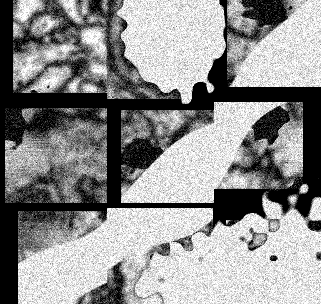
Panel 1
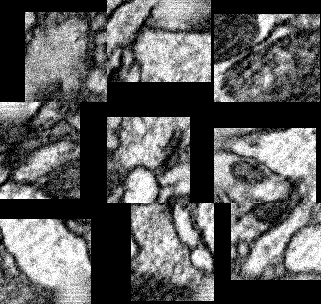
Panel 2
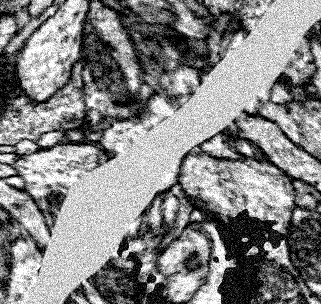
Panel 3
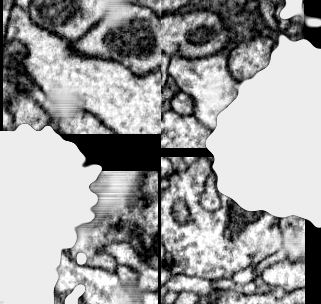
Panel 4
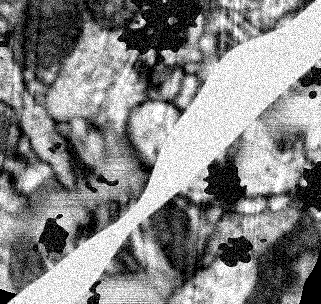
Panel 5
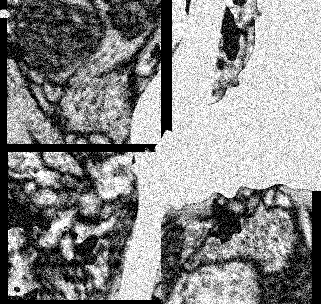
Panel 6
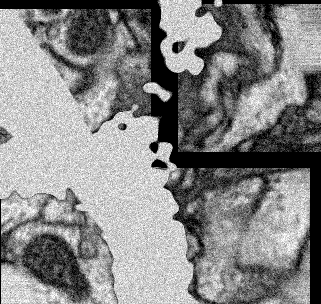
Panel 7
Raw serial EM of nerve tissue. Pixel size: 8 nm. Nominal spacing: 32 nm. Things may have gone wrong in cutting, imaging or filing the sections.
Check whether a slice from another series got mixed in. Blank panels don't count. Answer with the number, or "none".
none

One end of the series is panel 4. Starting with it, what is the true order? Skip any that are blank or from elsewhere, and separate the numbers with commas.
4, 7, 1, 6, 3, 5, 2

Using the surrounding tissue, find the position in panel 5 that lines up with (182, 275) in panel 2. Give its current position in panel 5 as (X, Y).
(282, 221)

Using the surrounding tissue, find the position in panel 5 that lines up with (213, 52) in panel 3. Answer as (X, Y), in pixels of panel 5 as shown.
(52, 193)

